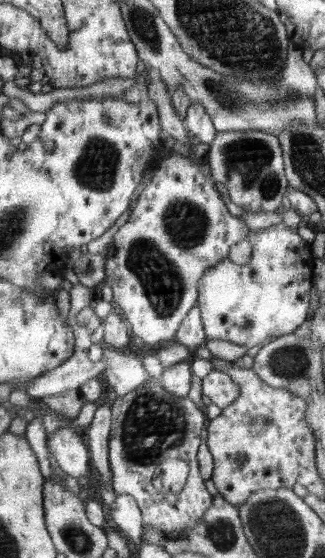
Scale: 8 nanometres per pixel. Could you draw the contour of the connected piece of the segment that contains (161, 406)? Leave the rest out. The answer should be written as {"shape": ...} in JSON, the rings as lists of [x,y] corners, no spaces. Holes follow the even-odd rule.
{"shape":[[[152,378],[137,391],[115,401],[112,405],[112,419],[110,465],[112,487],[117,497],[133,495],[141,507],[144,523],[151,529],[181,533],[197,527],[215,502],[215,497],[205,485],[206,480],[201,477],[198,459],[201,431],[203,426],[208,425],[205,411],[189,397],[179,398],[169,394],[161,379]],[[169,458],[184,459],[189,465],[188,483],[181,494],[163,494],[153,484],[158,466]]]}

